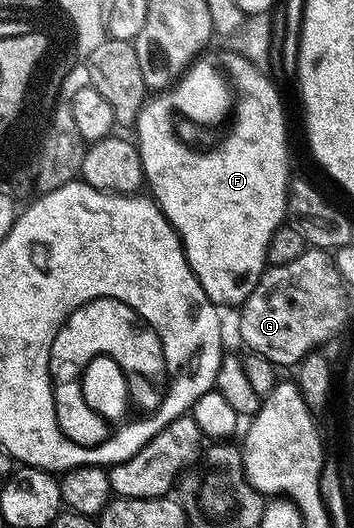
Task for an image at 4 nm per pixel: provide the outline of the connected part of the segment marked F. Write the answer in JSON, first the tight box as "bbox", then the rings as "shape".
{"bbox":[133,49,293,307],"shape":[[[213,49],[199,53],[174,84],[156,92],[143,102],[143,109],[133,126],[135,132],[133,137],[139,147],[146,188],[148,190],[151,188],[150,196],[165,215],[165,219],[169,219],[169,223],[177,231],[189,267],[193,275],[197,275],[197,283],[201,283],[205,295],[209,295],[213,304],[220,307],[226,305],[239,307],[246,301],[253,287],[257,287],[267,265],[269,239],[278,231],[279,226],[284,224],[288,216],[288,185],[293,178],[293,172],[291,172],[291,157],[287,154],[287,117],[283,114],[283,101],[279,98],[274,83],[266,77],[268,74],[264,70],[255,66],[242,52],[230,53],[227,49]]]}

